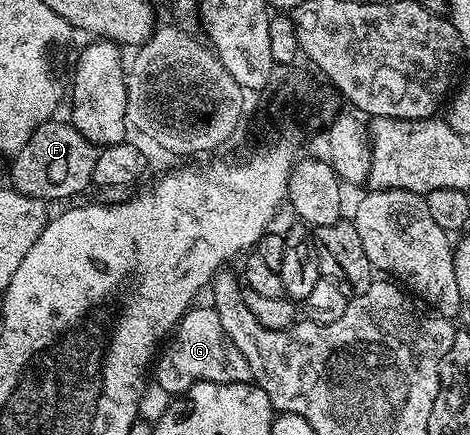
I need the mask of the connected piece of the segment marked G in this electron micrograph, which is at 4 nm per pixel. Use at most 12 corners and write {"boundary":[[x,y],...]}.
{"boundary":[[192,306],[153,367],[173,397],[242,383],[249,361],[214,306]]}

